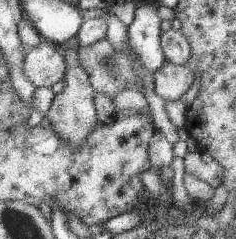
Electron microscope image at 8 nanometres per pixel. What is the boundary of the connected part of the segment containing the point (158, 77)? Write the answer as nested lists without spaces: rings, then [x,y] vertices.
[[[169,62],[161,65],[152,76],[155,93],[166,102],[181,100],[183,93],[195,83],[194,73],[190,67]]]

